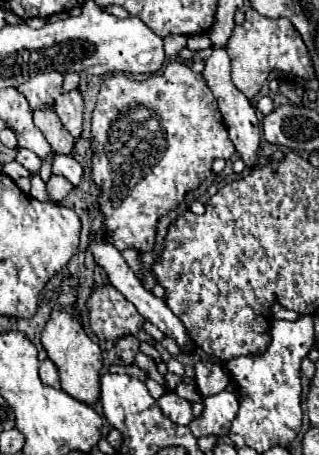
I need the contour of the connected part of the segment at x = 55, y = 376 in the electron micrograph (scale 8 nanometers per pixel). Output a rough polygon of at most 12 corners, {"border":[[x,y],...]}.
{"border":[[51,359],[39,367],[45,385],[60,389],[59,371]]}

